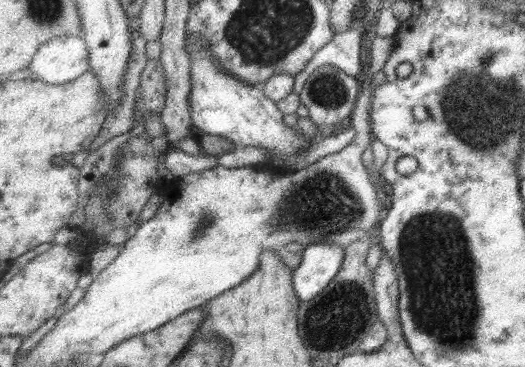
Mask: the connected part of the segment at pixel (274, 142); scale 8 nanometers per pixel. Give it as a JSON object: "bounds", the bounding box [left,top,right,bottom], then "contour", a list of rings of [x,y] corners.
{"bounds":[186,37,316,158],"contour":[[[189,37],[186,39],[186,50],[192,61],[193,89],[190,95],[191,115],[193,125],[198,134],[220,136],[243,146],[265,147],[269,156],[287,158],[297,154],[299,150],[307,148],[316,139],[297,136],[298,128],[287,128],[283,122],[283,115],[278,103],[271,101],[263,88],[250,86],[236,76],[232,76],[227,69],[222,68],[217,58],[210,51],[207,37]]]}

